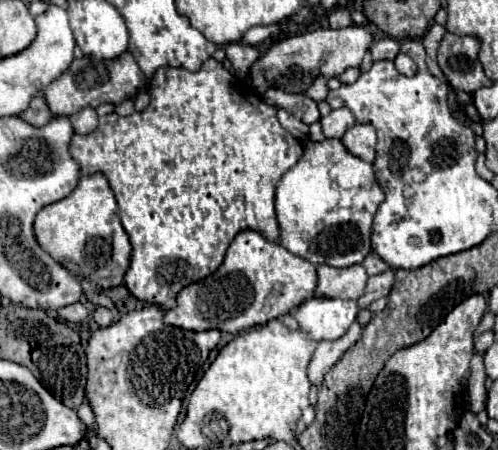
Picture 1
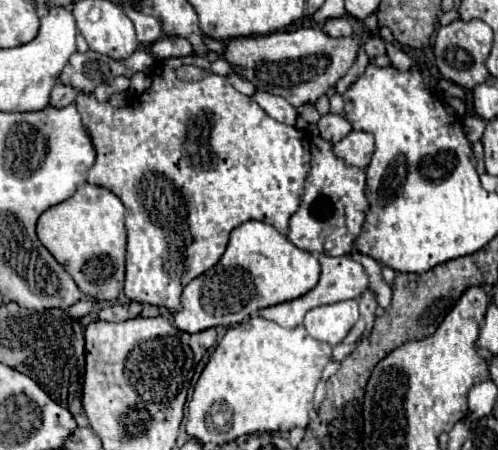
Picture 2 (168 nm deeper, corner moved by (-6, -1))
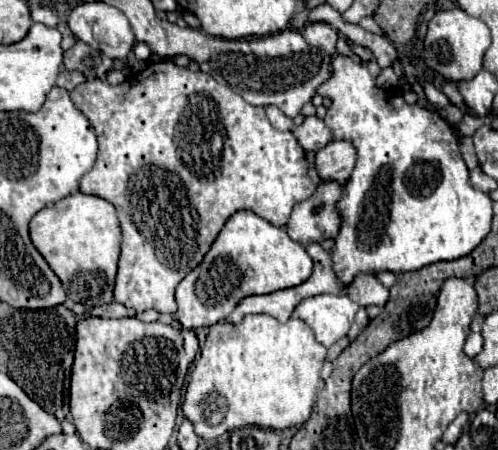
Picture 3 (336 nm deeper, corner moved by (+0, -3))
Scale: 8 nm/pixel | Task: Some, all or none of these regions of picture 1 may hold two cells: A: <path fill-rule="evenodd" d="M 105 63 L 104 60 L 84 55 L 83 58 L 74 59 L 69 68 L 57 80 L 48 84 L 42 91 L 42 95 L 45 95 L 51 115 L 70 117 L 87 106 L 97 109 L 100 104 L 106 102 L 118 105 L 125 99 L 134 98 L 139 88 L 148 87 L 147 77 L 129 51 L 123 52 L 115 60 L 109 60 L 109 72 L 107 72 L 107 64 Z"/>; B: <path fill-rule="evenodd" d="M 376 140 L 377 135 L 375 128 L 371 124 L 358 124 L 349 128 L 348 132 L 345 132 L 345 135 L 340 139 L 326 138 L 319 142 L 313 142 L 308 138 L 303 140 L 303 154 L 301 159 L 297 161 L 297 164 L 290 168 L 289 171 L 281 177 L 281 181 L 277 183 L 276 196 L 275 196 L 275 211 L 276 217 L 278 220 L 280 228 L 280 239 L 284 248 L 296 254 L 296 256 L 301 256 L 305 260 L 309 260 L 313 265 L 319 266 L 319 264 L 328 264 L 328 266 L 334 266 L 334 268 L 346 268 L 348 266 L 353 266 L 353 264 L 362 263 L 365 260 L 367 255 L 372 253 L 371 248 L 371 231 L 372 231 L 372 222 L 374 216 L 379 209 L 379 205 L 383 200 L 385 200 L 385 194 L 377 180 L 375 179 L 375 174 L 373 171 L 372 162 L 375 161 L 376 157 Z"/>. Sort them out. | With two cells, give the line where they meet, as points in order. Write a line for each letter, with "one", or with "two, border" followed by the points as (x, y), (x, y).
A: one
B: two, border (340, 138), (342, 145), (350, 153), (371, 163)

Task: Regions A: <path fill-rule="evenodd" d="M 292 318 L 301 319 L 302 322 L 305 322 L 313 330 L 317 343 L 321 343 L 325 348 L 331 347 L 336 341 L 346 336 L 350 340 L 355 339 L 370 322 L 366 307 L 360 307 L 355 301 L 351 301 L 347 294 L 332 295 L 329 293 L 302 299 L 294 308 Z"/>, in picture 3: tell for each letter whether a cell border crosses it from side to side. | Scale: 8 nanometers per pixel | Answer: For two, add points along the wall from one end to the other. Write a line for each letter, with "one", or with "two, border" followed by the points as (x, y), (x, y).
A: two, border (360, 307), (354, 315), (347, 332), (348, 335)

